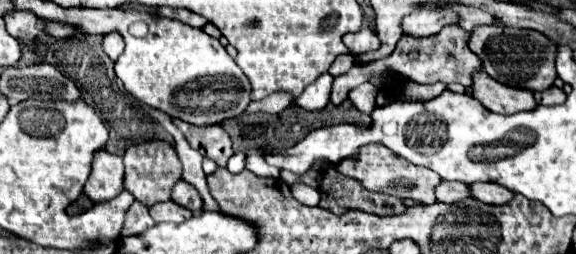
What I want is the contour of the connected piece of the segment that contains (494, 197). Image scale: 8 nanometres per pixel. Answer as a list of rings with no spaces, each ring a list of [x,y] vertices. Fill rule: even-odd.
[[[471,184],[471,196],[485,202],[485,204],[493,204],[493,206],[501,206],[511,202],[513,194],[511,190],[503,190],[503,186],[499,184]]]

